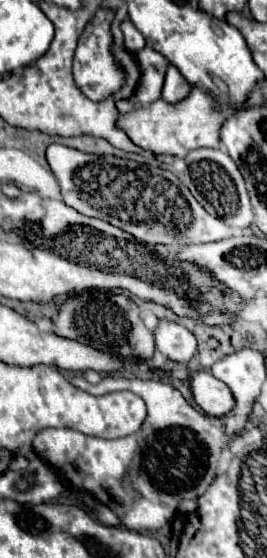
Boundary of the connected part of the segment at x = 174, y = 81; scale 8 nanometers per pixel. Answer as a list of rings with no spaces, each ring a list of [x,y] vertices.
[[[170,65],[166,73],[164,89],[162,89],[162,99],[166,103],[180,103],[182,99],[186,99],[186,95],[190,95],[188,81],[182,77],[182,73],[174,65]]]

